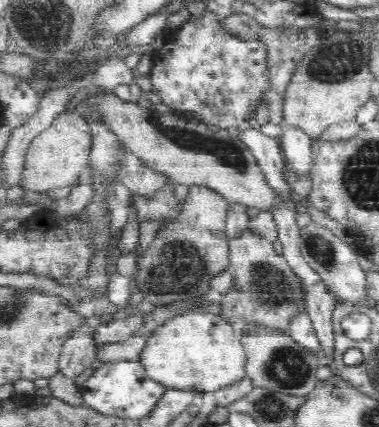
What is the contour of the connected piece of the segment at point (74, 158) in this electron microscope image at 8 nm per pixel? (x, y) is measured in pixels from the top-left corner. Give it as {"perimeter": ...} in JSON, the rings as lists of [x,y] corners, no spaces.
{"perimeter":[[[77,110],[66,111],[34,138],[25,155],[25,170],[21,179],[24,189],[38,192],[76,184],[80,175],[89,169],[93,135],[87,118],[88,115]]]}

